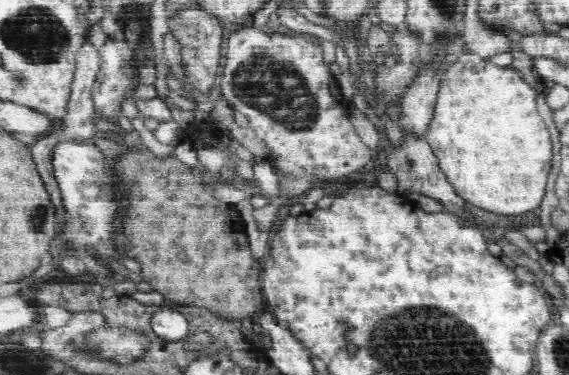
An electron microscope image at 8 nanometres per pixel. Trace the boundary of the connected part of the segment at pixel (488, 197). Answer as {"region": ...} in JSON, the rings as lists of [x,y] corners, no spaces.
{"region":[[[469,51],[446,70],[425,138],[447,181],[466,202],[498,215],[523,215],[540,207],[550,174],[552,138],[536,109],[536,95],[545,89],[545,83],[541,79],[538,81],[539,86],[533,88],[514,67],[496,66]]]}

